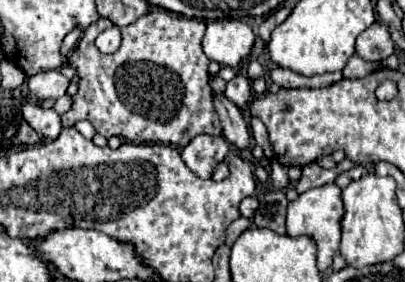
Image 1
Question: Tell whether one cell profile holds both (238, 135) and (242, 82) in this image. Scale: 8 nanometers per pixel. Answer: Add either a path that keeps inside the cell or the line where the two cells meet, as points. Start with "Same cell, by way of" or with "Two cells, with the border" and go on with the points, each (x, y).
Two cells, with the border (224, 93), (224, 96), (228, 98), (230, 102), (233, 102), (233, 105), (238, 106), (238, 108), (241, 108), (244, 111)

